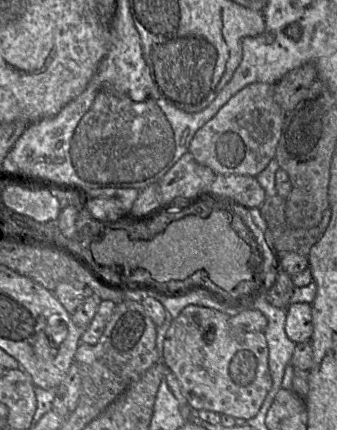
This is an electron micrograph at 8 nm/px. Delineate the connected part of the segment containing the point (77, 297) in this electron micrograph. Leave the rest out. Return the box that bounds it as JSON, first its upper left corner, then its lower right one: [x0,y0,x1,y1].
[54,282,102,329]

